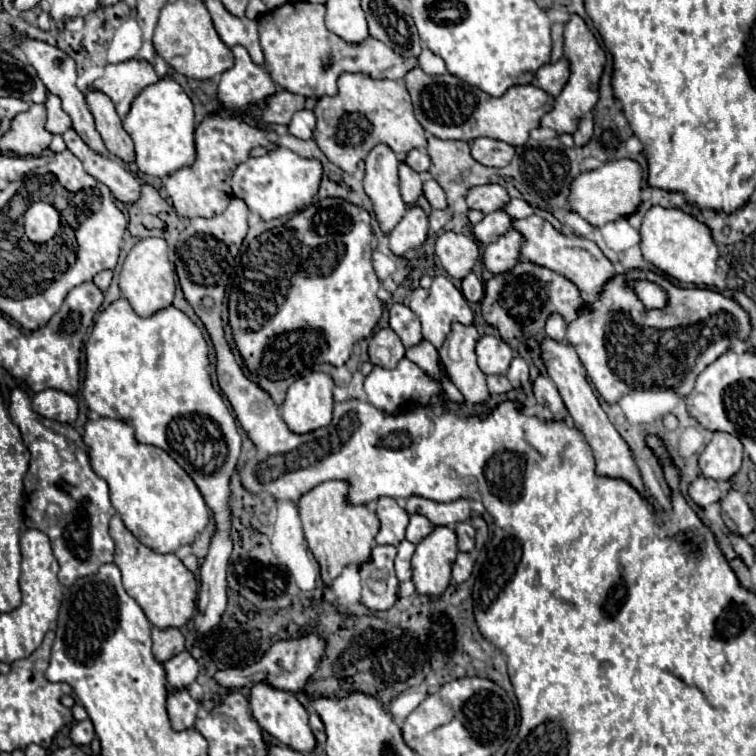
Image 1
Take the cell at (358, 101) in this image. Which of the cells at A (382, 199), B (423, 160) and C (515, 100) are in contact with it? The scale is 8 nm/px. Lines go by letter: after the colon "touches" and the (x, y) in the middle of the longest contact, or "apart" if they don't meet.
A: touches (387, 146)
B: touches (414, 148)
C: touches (413, 108)

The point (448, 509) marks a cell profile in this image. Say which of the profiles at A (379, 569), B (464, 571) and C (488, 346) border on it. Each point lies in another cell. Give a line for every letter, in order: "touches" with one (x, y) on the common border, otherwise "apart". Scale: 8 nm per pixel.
A: apart
B: apart
C: apart

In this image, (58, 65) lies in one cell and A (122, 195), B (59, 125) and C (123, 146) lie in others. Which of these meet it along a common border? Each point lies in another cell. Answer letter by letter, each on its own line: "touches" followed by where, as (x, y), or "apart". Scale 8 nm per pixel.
A: touches (88, 146)
B: touches (62, 108)
C: touches (95, 126)

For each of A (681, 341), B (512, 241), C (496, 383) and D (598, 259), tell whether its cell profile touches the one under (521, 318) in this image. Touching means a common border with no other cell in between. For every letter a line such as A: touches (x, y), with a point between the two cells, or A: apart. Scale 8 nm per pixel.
A: touches (577, 313)
B: touches (507, 271)
C: apart
D: touches (558, 275)

